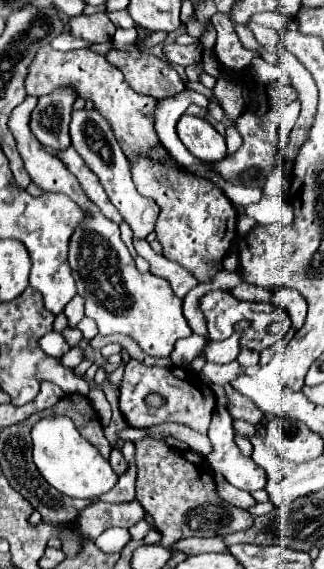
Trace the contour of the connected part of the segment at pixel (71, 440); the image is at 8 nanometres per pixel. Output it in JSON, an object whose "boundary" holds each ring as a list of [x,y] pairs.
{"boundary":[[[49,416],[37,422],[31,432],[33,438],[33,462],[41,476],[61,494],[71,498],[97,500],[117,484],[117,474],[109,466],[95,446],[81,438],[75,424],[67,416]]]}

